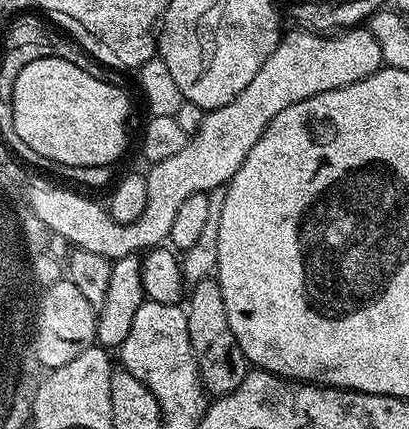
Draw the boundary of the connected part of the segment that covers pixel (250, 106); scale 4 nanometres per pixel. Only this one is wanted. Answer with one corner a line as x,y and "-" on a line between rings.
301,28
294,30
293,34
285,33
281,37
274,52
270,52
270,56
266,56
266,64
262,64
262,68
258,68
254,80
250,80
250,84
246,84
246,88
242,88
242,92
238,92
238,96
234,96
234,100
230,100
230,104
205,113
198,132
189,137
182,152
161,162
151,163
152,174
150,173
146,192
146,208
142,208
142,216
138,216
138,220
133,222
114,220
101,203
99,206
98,203
88,199
91,197
85,196
75,189
65,188
63,185
47,181
44,184
37,184
36,190
30,192
30,205
38,215
45,231
58,236
66,236
69,247
94,252
95,255
111,260
131,254
140,256
154,249
155,246
163,246
168,242
170,227
174,216
178,213
178,207
189,196
208,194
227,187
228,181
238,172
238,168
242,168
242,160
246,160
246,156
250,156
250,148
254,148
254,144
258,144
262,132
271,124
274,116
278,116
278,112
282,112
286,108
290,108
290,104
298,104
310,96
318,96
322,92
330,92
334,88
354,84
381,69
382,63
377,41
366,28
340,29
335,33
308,33

